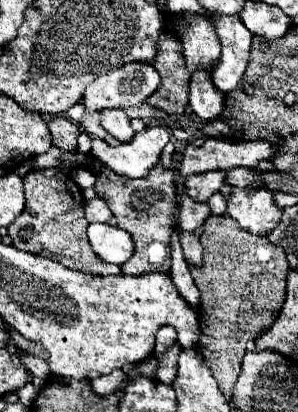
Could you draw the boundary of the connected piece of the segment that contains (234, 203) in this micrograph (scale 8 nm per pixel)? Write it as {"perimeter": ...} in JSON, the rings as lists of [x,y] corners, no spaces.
{"perimeter":[[[251,187],[249,193],[241,189],[231,195],[227,201],[227,211],[237,223],[253,233],[253,235],[267,235],[281,219],[281,207],[273,203],[271,191],[265,187]]]}

